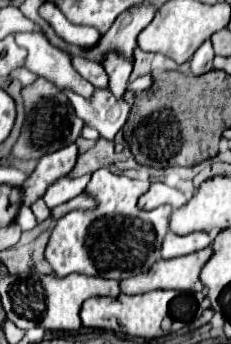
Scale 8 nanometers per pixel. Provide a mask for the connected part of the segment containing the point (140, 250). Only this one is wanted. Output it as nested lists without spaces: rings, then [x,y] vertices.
[[[98,169],[86,187],[86,195],[96,199],[94,209],[74,209],[58,219],[50,241],[46,245],[46,261],[52,265],[58,277],[70,273],[96,275],[122,281],[148,271],[160,259],[162,239],[168,231],[168,217],[172,207],[158,207],[142,211],[136,207],[138,197],[148,189],[148,181],[128,179],[116,175],[110,169]]]

